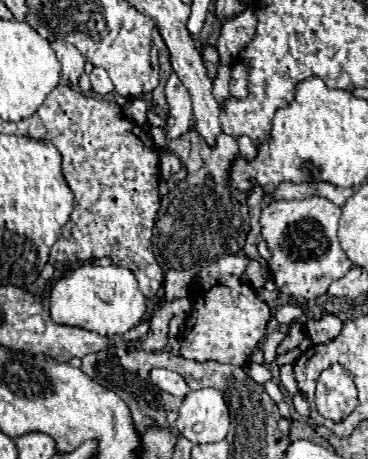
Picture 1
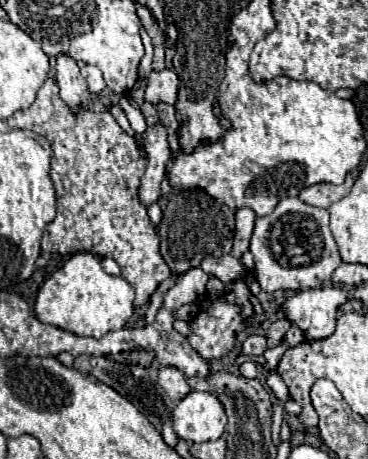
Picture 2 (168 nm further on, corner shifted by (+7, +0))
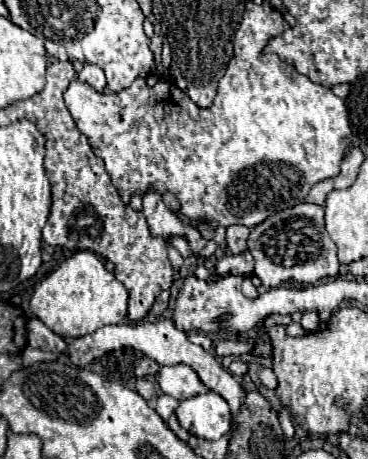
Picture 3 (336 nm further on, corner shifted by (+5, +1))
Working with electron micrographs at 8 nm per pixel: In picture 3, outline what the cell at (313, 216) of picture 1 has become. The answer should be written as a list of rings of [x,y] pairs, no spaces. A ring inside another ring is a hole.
[[[303,202],[269,216],[265,222],[251,230],[249,252],[255,258],[255,276],[261,278],[265,288],[279,286],[287,280],[315,284],[323,278],[337,276],[339,272],[335,244],[325,230],[323,208],[317,204]]]

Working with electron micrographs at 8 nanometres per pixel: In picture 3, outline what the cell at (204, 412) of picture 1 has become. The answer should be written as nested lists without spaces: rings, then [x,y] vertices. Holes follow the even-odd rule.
[[[215,392],[183,400],[175,414],[185,430],[205,440],[219,440],[231,426],[229,404]]]

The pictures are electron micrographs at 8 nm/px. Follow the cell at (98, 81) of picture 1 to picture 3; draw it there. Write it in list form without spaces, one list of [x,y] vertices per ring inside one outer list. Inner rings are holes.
[[[85,64],[83,66],[83,70],[77,74],[77,78],[81,80],[81,82],[87,82],[91,88],[95,88],[97,92],[103,92],[103,88],[105,88],[105,74],[103,74],[103,70],[99,68],[99,66],[93,66],[93,64]]]

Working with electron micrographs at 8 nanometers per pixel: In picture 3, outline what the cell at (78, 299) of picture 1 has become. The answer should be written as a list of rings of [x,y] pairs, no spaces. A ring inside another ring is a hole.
[[[79,250],[37,284],[29,308],[61,338],[81,338],[93,334],[101,326],[123,324],[127,320],[127,296],[125,286],[113,276],[113,272],[105,270],[95,252]]]

